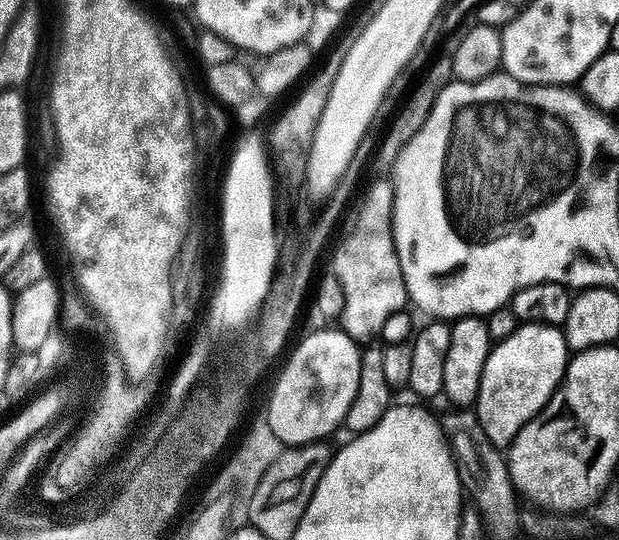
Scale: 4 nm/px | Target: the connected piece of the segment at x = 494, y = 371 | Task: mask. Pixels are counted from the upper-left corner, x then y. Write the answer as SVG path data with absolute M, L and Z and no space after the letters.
M544 322L517 325L506 340L493 345L486 368L482 368L482 384L474 407L478 424L482 424L482 432L486 432L490 444L501 448L511 446L514 436L542 412L566 372L569 357L563 329Z

